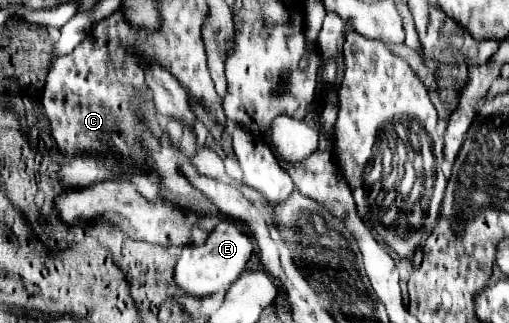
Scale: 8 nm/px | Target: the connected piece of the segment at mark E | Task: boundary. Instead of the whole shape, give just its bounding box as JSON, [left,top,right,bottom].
[173,220,253,298]

